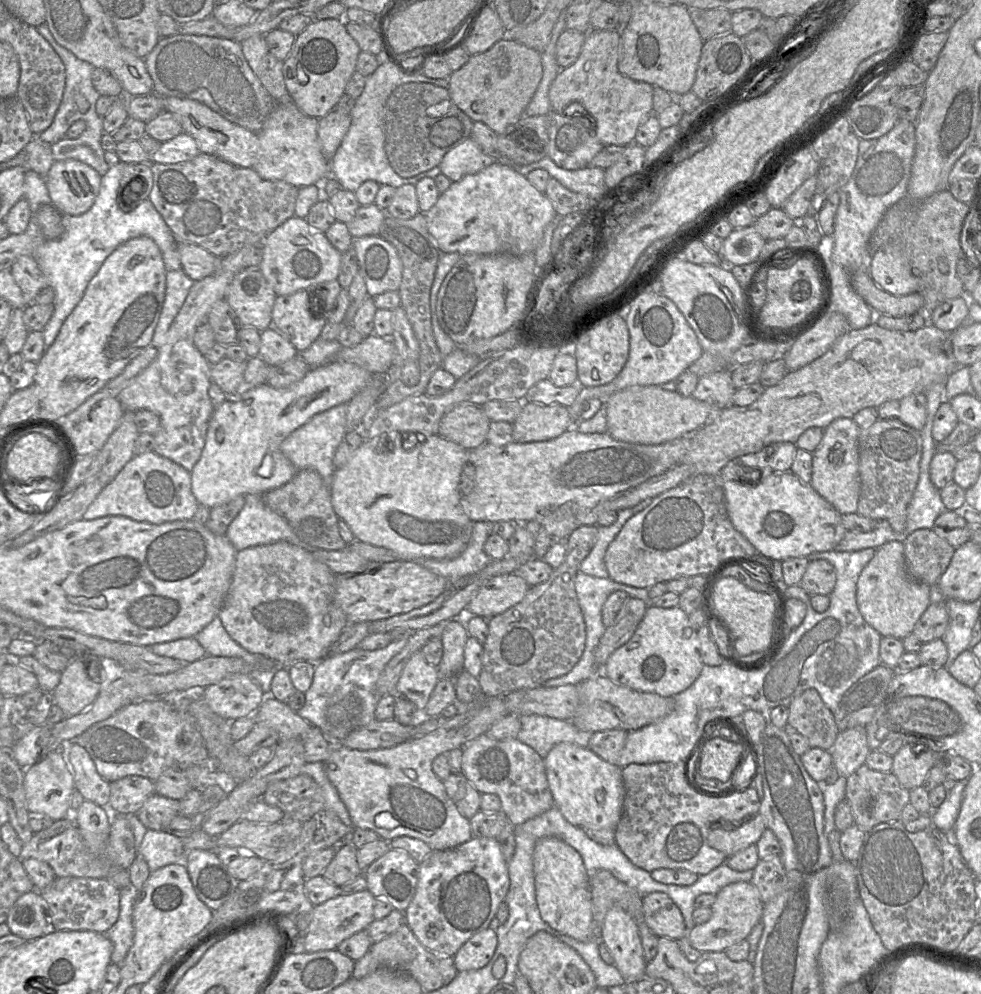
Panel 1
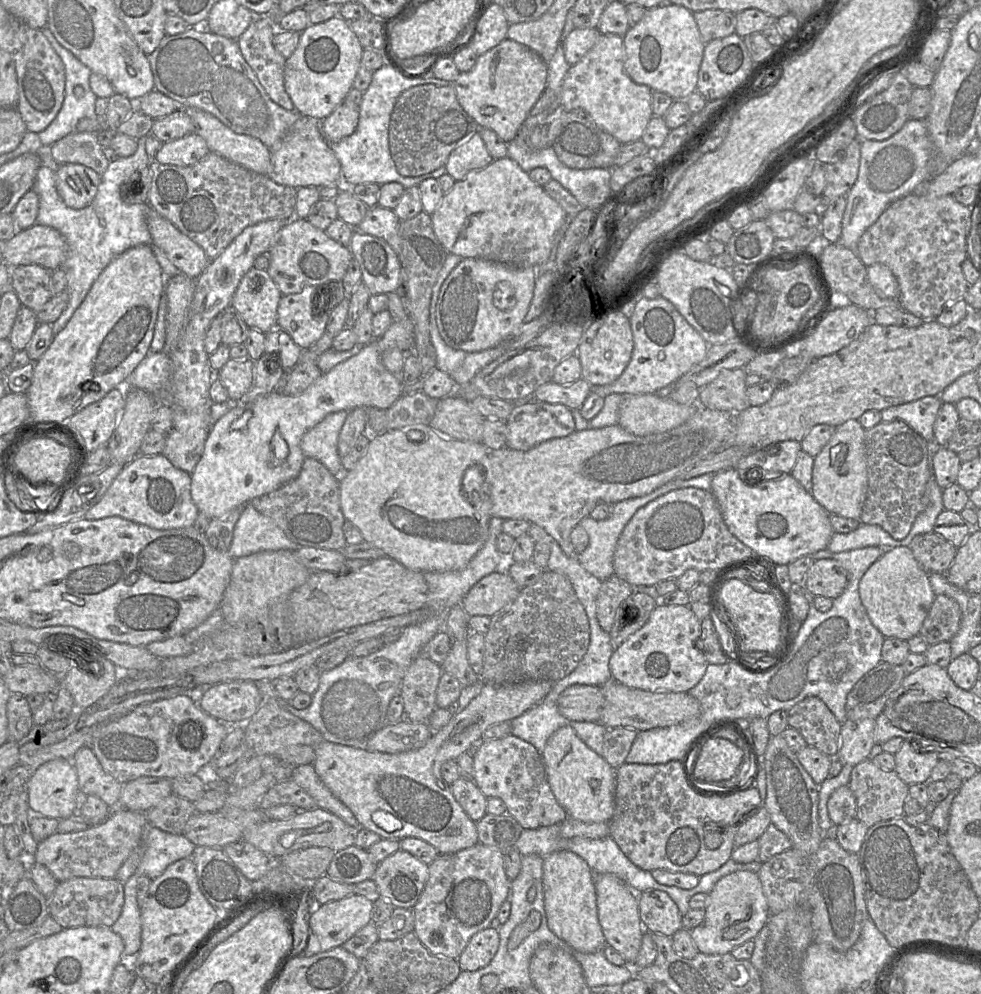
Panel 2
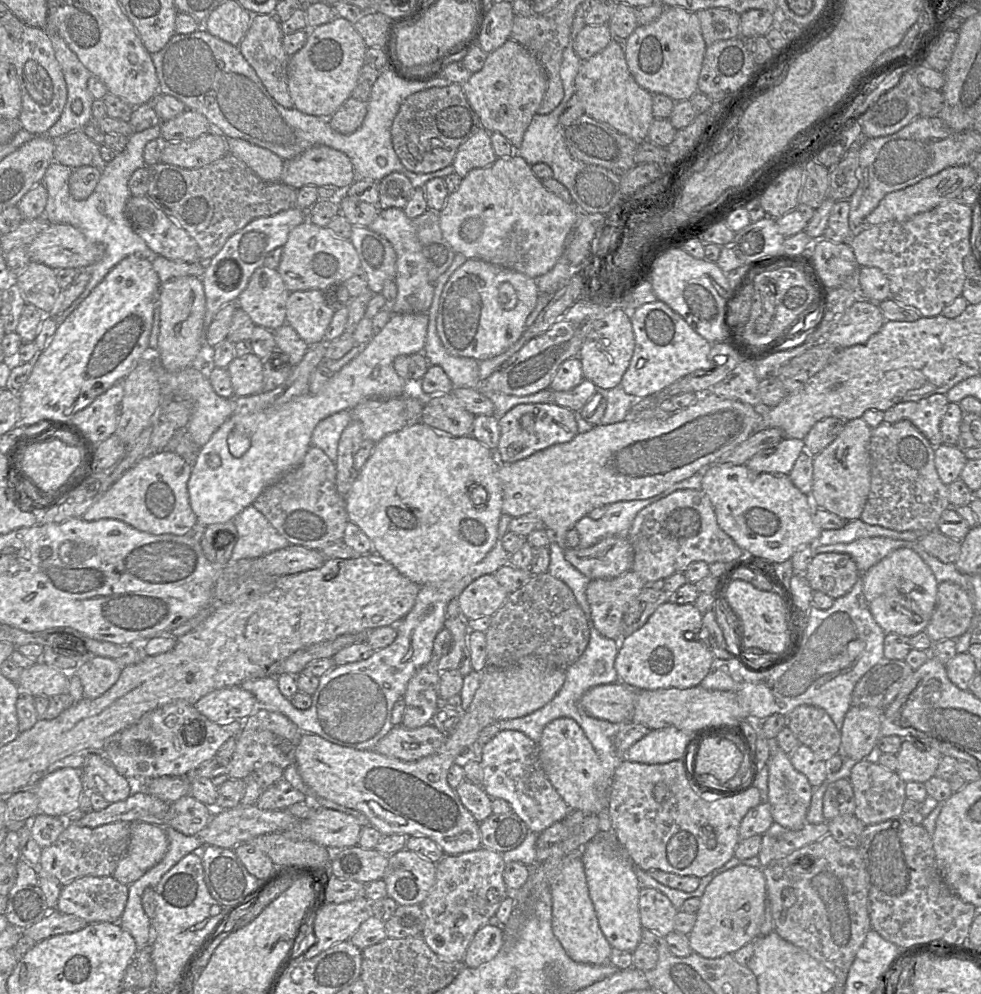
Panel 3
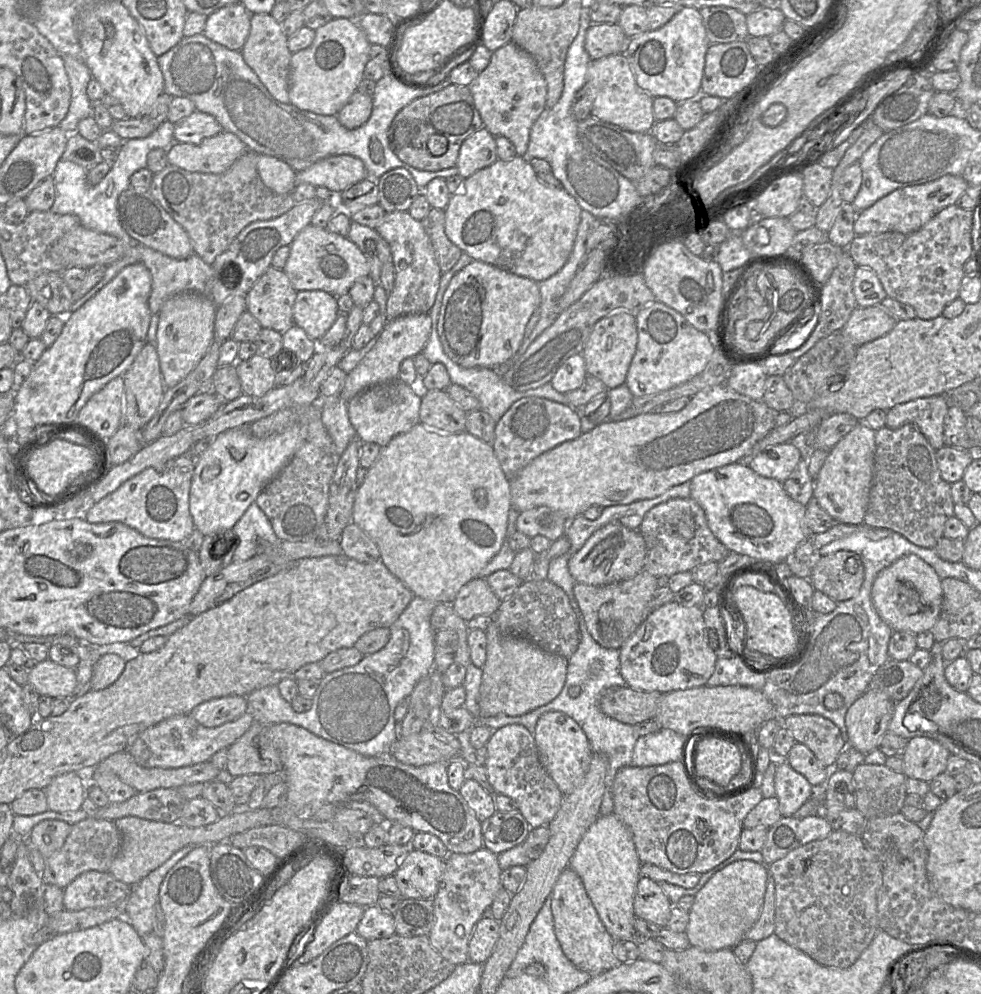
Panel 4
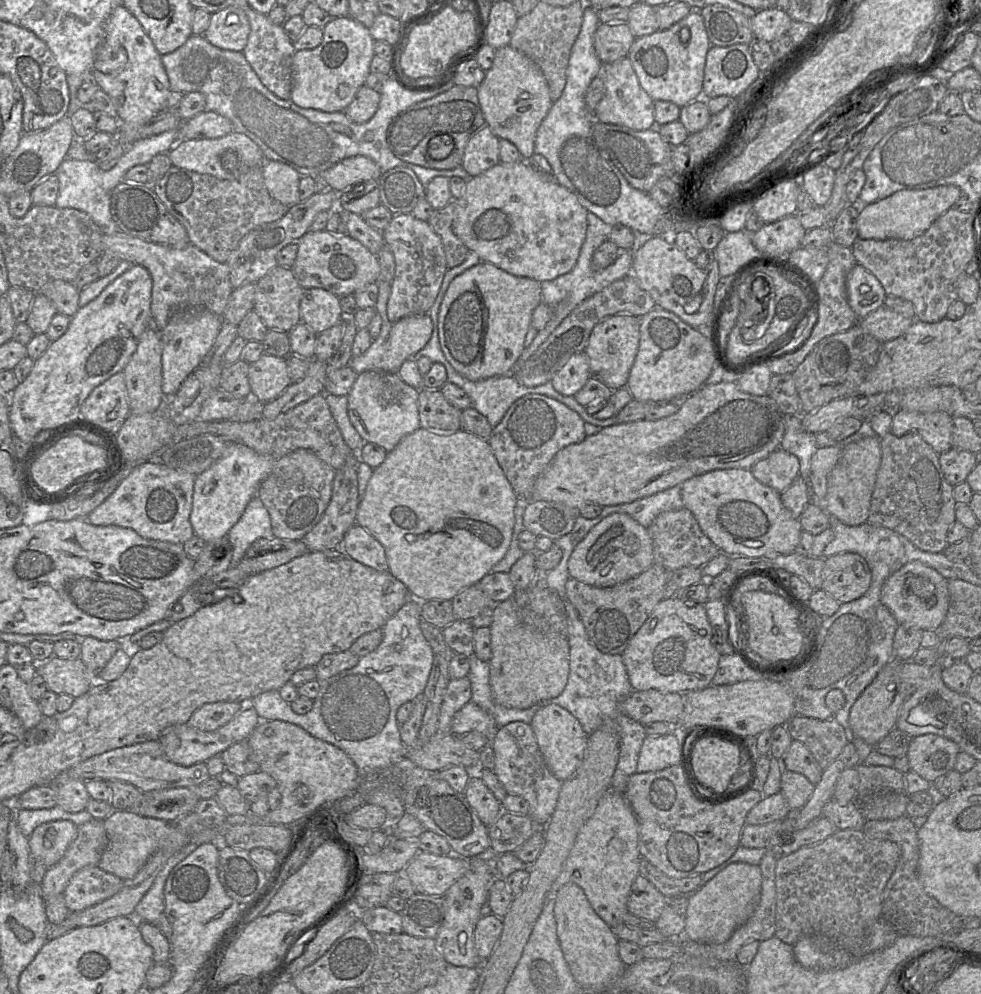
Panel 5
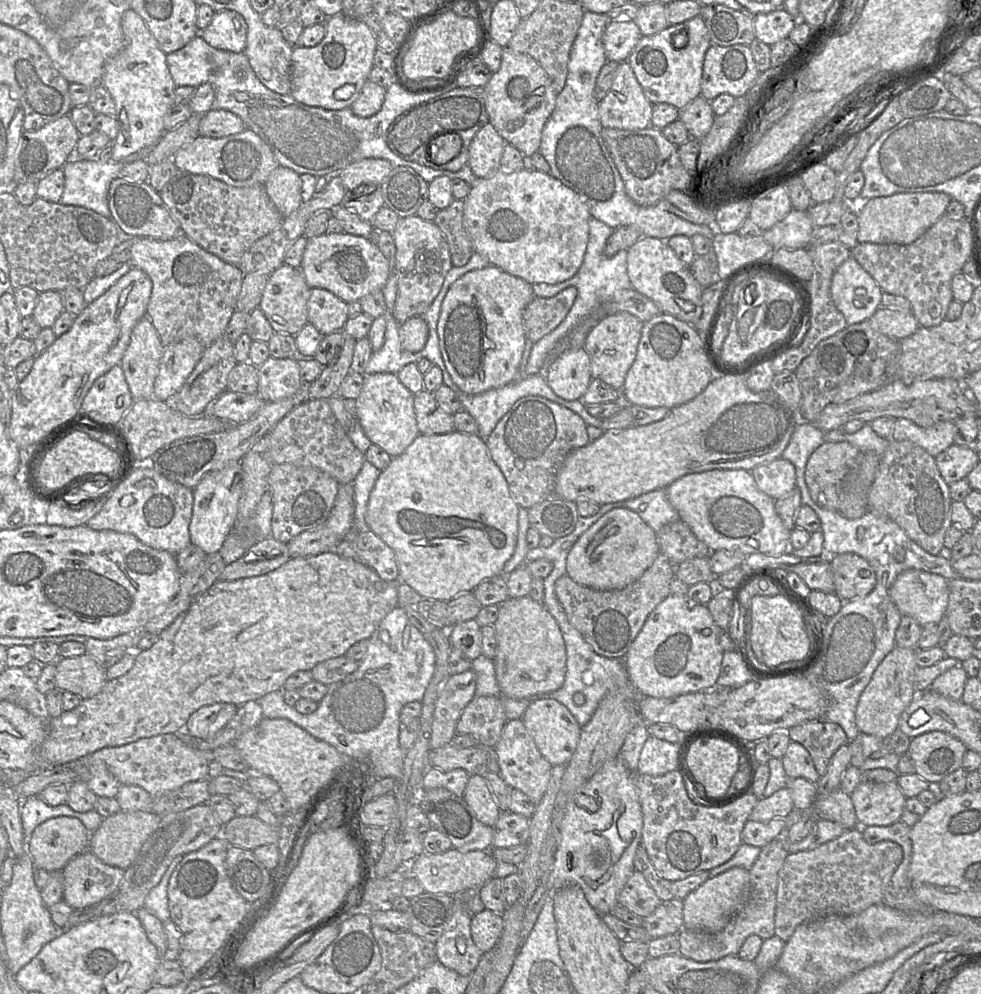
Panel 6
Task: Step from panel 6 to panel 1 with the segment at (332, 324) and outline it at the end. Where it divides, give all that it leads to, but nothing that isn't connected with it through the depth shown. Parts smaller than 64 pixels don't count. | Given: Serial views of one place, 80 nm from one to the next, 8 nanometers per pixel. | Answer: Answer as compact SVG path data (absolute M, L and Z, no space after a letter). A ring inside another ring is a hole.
M298 290L289 295L277 296L272 309L272 326L286 337L299 353L320 337L327 322L325 317L320 316L321 310L316 311L317 304L321 304L318 299L316 301L314 299L315 295L310 295L308 290Z

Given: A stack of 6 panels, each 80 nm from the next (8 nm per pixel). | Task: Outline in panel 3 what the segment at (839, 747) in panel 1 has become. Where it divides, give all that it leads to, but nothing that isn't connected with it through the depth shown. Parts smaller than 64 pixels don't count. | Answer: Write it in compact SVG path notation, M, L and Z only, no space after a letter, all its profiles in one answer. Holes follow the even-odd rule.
M851 706L841 733L841 755L857 762L864 760L881 738L884 711L874 707Z

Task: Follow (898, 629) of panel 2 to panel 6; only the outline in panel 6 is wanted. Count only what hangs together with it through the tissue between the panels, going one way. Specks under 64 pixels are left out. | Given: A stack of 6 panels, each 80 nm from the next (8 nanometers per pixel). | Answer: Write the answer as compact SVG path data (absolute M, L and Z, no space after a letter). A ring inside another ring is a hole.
M904 570L889 595L902 616L910 616L922 626L938 624L948 606L948 580L923 570Z

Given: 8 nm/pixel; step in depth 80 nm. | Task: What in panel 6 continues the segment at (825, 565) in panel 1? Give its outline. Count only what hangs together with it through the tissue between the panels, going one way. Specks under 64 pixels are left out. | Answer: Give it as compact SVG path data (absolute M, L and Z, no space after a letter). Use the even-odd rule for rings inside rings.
M851 552L828 555L834 593L843 601L861 598L876 586L876 574L869 562Z

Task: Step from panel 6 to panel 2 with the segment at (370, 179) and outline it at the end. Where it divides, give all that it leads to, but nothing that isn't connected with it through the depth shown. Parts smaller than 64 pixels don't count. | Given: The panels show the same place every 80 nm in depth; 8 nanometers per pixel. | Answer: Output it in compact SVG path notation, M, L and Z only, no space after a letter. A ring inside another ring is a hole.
M300 116L290 131L276 147L270 147L272 171L267 175L275 182L295 188L305 186L321 187L324 184L339 183L342 171L331 144L324 138L320 122L309 116Z

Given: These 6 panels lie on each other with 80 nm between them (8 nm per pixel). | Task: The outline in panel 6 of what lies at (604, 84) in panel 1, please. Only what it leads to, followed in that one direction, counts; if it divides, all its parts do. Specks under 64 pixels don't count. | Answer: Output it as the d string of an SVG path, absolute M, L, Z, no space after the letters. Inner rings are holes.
M621 62L608 93L599 102L603 128L645 129L651 125L652 107L629 63Z

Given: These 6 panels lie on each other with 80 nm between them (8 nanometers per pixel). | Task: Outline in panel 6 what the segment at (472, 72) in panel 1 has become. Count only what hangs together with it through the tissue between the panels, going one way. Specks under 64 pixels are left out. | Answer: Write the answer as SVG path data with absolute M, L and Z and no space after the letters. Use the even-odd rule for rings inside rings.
M508 47L502 48L501 65L484 86L485 107L489 122L506 143L513 145L523 156L532 156L539 150L542 130L550 118L557 93L545 70L529 55L518 53Z

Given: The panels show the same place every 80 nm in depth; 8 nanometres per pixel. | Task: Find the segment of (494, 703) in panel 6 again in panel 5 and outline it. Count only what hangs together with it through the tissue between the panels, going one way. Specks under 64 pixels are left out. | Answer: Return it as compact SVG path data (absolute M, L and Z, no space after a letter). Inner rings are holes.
M472 701L468 702L454 714L451 723L451 733L462 736L469 732L477 731L485 735L490 740L489 744L491 744L491 740L498 728L499 727L497 726L494 718Z

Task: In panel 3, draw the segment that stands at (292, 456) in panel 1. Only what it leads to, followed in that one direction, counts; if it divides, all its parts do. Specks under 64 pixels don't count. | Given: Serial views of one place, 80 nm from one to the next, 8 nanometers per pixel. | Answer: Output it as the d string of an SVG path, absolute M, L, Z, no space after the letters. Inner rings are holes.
M342 410L321 420L313 430L311 445L320 448L334 464L340 436L350 421L351 412Z

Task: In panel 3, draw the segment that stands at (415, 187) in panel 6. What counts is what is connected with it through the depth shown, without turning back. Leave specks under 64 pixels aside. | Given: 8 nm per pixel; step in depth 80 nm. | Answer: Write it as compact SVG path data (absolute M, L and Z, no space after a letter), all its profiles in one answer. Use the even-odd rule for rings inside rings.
M392 172L378 182L379 209L396 207L403 209L411 199L415 188L410 179L400 172Z

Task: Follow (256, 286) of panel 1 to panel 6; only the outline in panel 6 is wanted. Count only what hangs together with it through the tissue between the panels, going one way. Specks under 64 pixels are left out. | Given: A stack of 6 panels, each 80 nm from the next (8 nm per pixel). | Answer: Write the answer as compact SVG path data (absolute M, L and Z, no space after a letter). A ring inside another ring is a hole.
M286 264L280 265L268 278L259 307L274 332L296 336L309 323L307 303L311 289L300 270Z

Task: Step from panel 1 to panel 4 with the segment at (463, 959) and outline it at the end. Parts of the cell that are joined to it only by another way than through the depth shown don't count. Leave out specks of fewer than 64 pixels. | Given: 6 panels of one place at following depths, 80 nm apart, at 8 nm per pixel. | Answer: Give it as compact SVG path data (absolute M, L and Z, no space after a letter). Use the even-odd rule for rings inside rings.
M482 917L473 930L468 944L468 962L487 961L498 941L500 922L495 918Z

